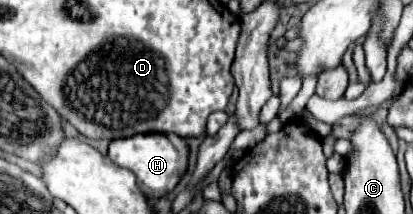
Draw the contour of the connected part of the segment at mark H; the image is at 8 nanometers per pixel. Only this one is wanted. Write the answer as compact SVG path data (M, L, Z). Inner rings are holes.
M134 135L130 139L114 139L108 147L108 159L122 167L128 169L136 175L136 183L140 191L146 197L164 197L168 195L180 181L180 177L186 171L188 165L188 145L186 139L178 135Z

